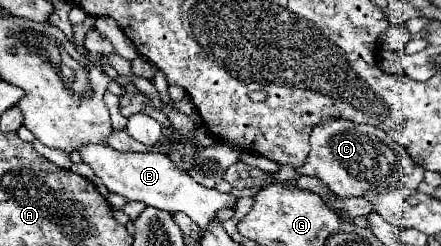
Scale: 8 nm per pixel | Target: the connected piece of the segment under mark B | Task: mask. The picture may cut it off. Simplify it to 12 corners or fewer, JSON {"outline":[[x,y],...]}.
{"outline":[[77,148],[109,192],[183,212],[207,228],[231,194],[197,184],[165,154]]}

